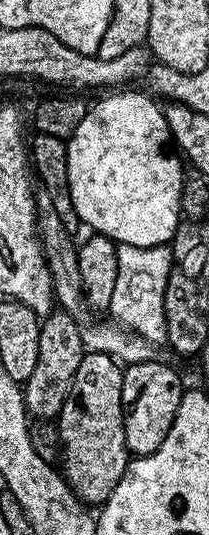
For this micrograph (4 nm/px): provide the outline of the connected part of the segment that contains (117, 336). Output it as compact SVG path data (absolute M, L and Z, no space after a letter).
M40 185L35 186L35 227L39 233L39 243L43 249L47 267L51 273L54 301L68 314L74 316L76 322L82 324L79 331L81 332L84 351L93 354L108 354L116 362L127 366L148 361L147 349L149 349L149 343L140 334L134 334L131 330L118 324L112 324L110 321L107 321L108 323L87 322L93 317L93 314L90 309L85 308L83 301L81 272L77 268L79 251L76 239L71 239L74 238L72 231L67 230L65 224L61 224L61 216L57 216L57 208L53 208L53 199L49 196L49 192L45 192L45 188Z

